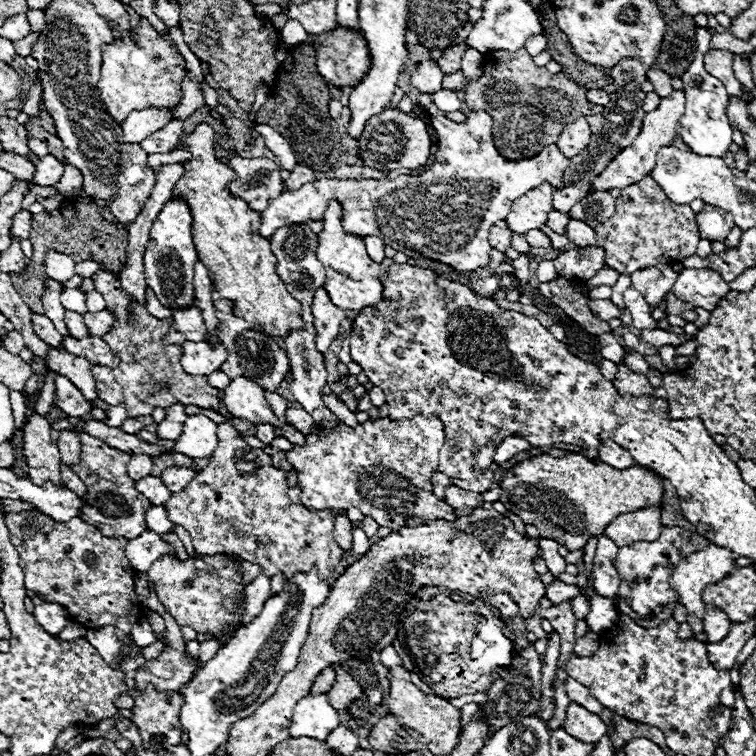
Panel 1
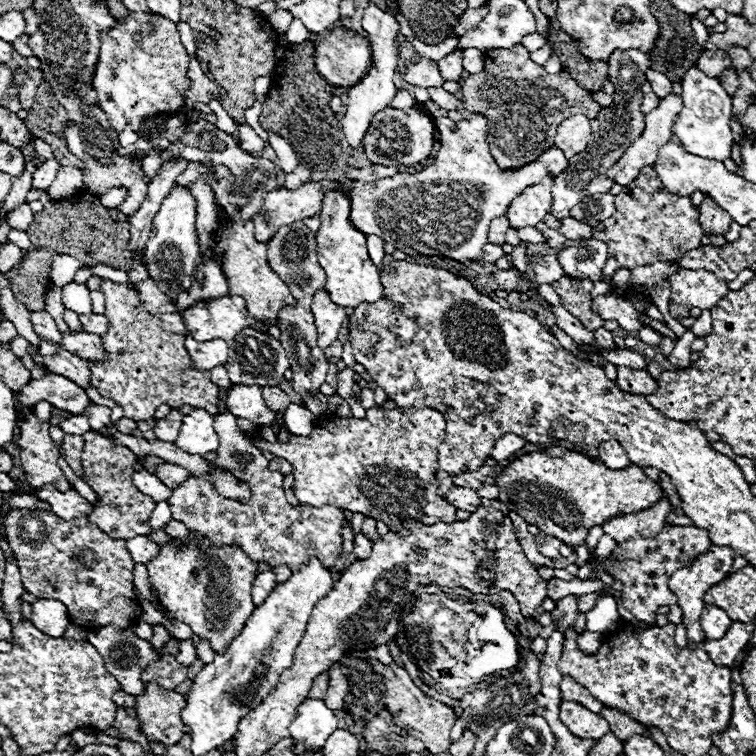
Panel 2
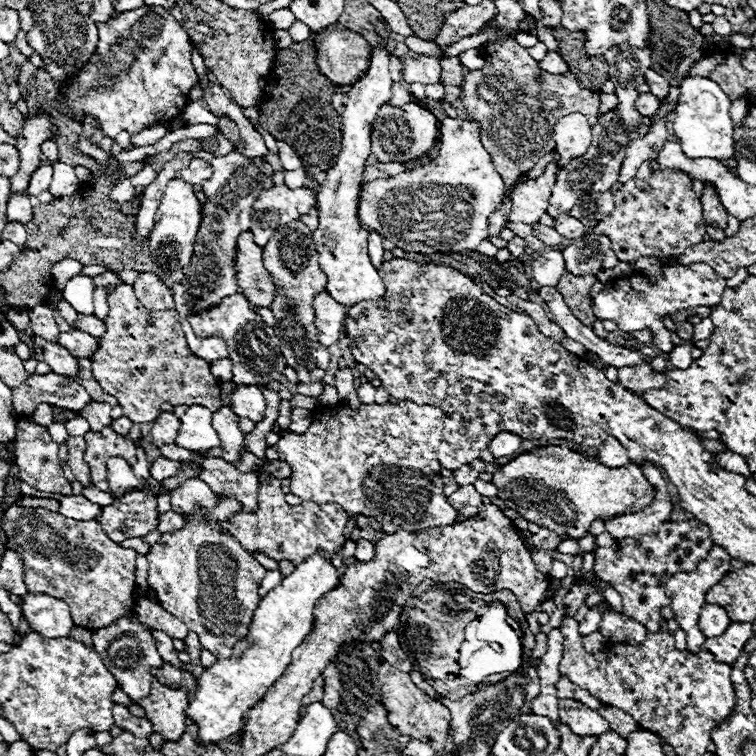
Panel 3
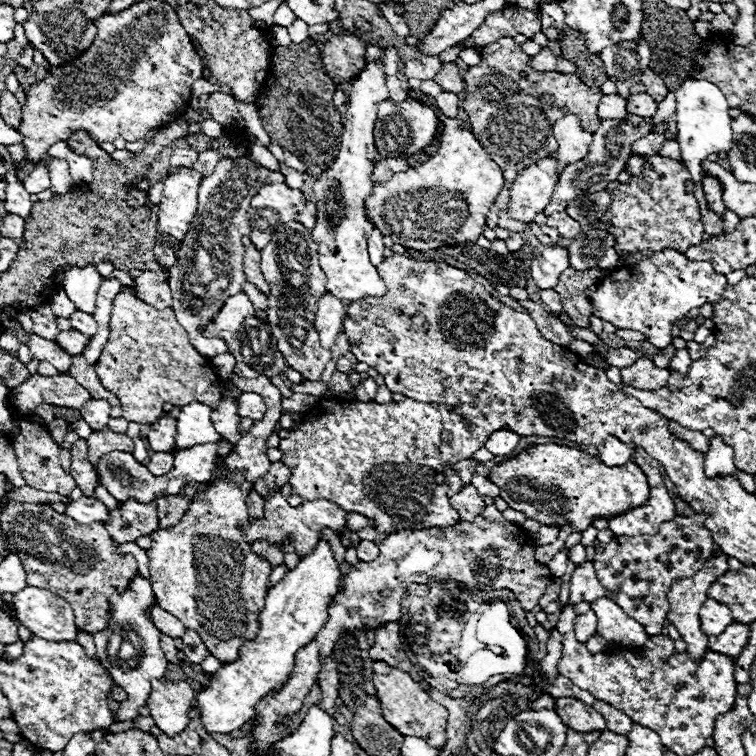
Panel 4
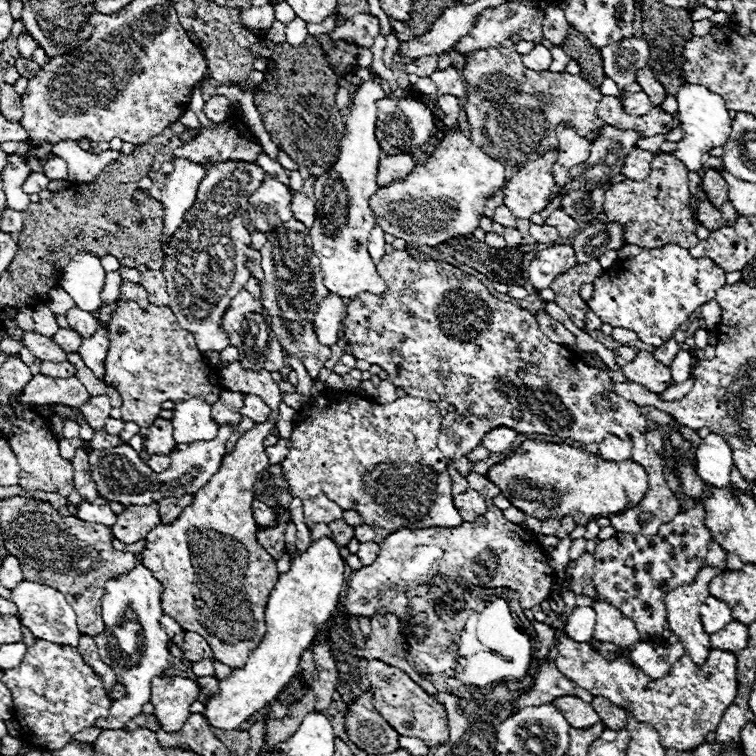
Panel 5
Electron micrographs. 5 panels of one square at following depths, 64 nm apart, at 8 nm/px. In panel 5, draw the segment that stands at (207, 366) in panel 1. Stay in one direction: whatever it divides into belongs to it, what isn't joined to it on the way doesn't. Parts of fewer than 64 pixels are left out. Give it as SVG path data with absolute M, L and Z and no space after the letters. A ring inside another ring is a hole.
M228 160L228 162L218 162L214 164L204 180L200 182L196 202L192 208L184 214L184 222L180 228L174 232L174 236L168 240L168 246L164 248L164 258L162 258L162 274L168 286L168 296L170 296L170 308L176 314L178 322L182 328L188 328L192 332L196 346L200 352L222 352L230 340L222 328L222 316L230 306L230 300L238 294L240 288L250 278L250 270L246 268L246 254L244 250L250 244L250 232L242 224L242 216L246 212L246 202L252 192L262 184L266 172L248 162L238 162L238 160Z

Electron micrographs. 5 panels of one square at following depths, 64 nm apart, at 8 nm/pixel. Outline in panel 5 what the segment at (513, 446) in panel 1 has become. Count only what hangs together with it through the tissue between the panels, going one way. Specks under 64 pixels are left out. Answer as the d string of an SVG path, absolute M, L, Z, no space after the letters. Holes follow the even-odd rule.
M500 426L500 428L494 428L494 430L490 430L488 434L484 434L484 438L480 440L480 444L482 444L484 448L488 448L490 452L500 454L500 452L512 448L516 436L518 436L518 434L516 434L512 428Z

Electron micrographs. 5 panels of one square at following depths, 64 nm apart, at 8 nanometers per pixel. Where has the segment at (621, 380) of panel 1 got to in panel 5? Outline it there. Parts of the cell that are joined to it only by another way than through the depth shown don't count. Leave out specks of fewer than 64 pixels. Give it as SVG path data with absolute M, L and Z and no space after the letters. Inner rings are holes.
M640 350L638 356L622 366L628 380L644 386L650 392L664 392L670 386L670 366L658 362L652 352Z

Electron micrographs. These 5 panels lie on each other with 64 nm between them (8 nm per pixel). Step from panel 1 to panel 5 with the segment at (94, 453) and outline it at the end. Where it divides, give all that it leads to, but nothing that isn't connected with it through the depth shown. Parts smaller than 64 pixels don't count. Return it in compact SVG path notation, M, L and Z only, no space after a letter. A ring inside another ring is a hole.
M102 428L96 430L96 432L94 432L94 438L88 442L90 448L108 448L108 446L112 448L112 446L116 446L116 444L122 444L120 438L118 438L118 436L108 436ZM150 504L144 508L126 508L126 512L118 514L116 524L112 526L112 534L124 544L134 544L138 540L144 540L144 536L156 524L160 524L158 504Z

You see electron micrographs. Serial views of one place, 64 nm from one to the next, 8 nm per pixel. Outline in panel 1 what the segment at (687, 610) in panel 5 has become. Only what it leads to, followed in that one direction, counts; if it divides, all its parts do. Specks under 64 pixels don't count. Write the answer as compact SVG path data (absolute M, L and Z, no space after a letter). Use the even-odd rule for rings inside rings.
M708 544L708 548L704 548L704 550L700 550L700 552L694 552L694 554L690 554L688 558L684 558L684 560L678 564L676 572L672 574L670 586L678 592L678 596L680 596L678 602L688 610L686 622L692 626L692 634L694 634L694 636L702 632L702 616L704 616L704 608L706 608L706 604L704 600L702 600L704 588L706 588L708 584L716 584L716 582L720 582L724 576L728 576L728 574L734 570L734 566L736 566L736 564L734 564L736 558L738 558L738 556L736 556L730 548L722 548L722 546L716 546L716 544Z

